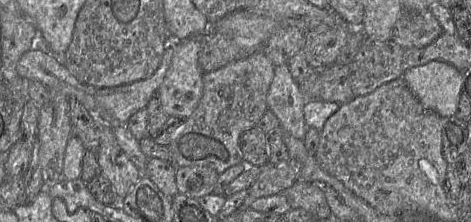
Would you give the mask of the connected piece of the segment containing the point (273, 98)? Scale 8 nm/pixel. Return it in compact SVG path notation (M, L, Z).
M289 65L275 66L274 78L267 94L267 106L279 119L280 128L298 139L304 139L309 128L303 112L306 101Z

